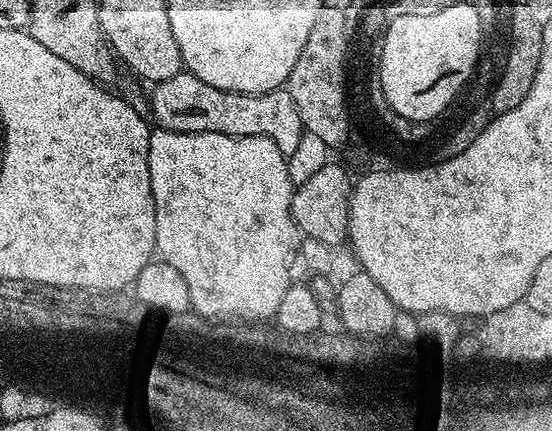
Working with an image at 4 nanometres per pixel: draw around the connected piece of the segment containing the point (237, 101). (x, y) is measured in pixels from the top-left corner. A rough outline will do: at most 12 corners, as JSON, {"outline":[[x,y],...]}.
{"outline":[[181,73],[155,84],[166,131],[266,137],[285,157],[304,126],[287,89],[251,95]]}

